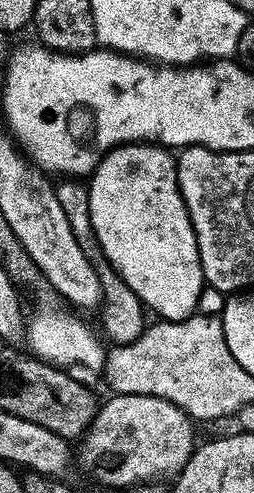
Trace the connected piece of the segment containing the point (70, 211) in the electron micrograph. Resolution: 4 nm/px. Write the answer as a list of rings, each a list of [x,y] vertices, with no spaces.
[[[73,178],[62,179],[60,183],[56,185],[59,204],[63,206],[63,212],[67,214],[67,220],[71,222],[71,230],[75,230],[75,240],[79,242],[83,254],[87,254],[87,258],[93,261],[95,274],[99,274],[99,286],[101,287],[99,315],[101,315],[102,328],[100,331],[106,341],[113,340],[109,342],[117,346],[135,342],[145,333],[147,309],[135,294],[135,290],[131,290],[131,286],[127,286],[127,282],[123,282],[123,278],[119,278],[119,274],[111,266],[111,262],[107,262],[107,258],[103,254],[103,246],[99,246],[99,238],[95,238],[95,226],[91,226],[88,187]]]

